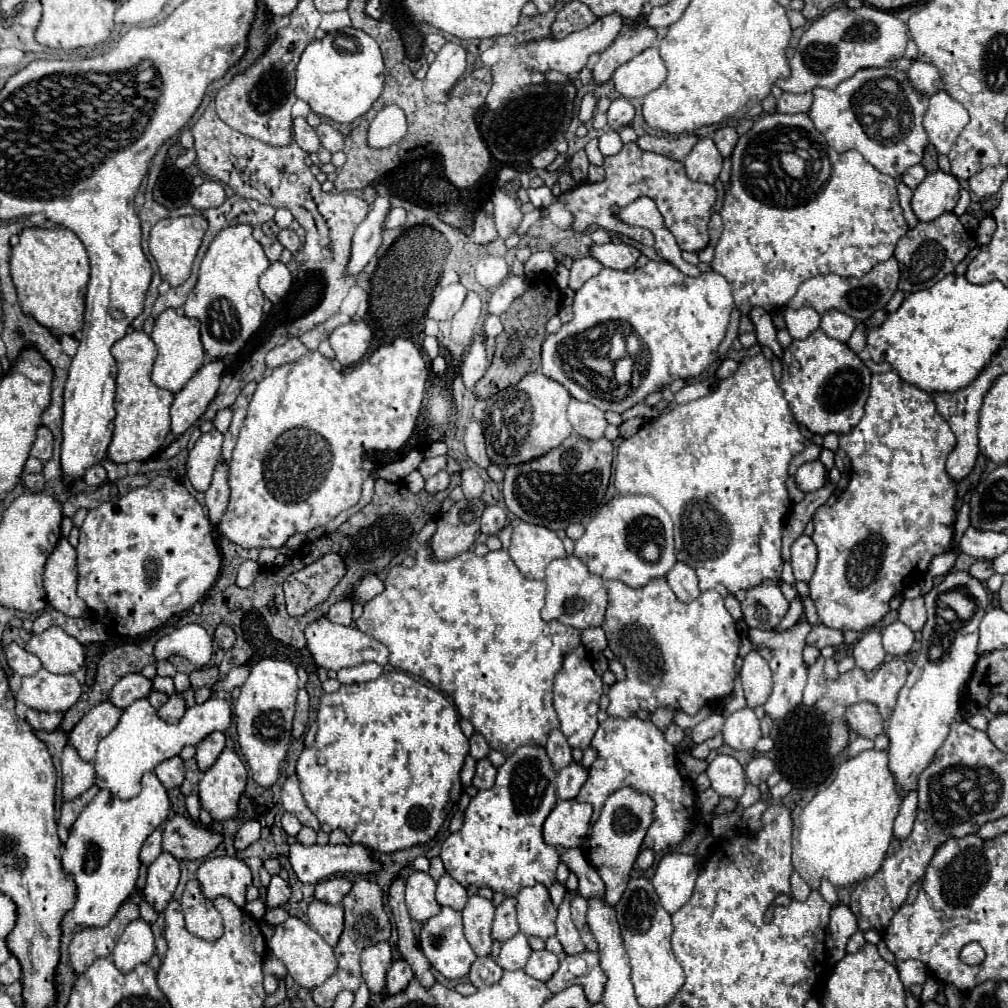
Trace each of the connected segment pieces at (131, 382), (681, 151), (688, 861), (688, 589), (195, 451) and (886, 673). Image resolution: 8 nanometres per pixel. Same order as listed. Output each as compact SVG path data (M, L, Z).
M130 331L112 345L112 355L118 365L116 377L116 419L114 435L108 447L108 459L114 463L146 461L154 457L170 435L170 405L174 393L160 389L150 381L150 371L156 361L156 345L144 331Z
M682 133L682 135L662 135L662 137L642 135L638 139L638 145L644 151L656 151L656 153L662 153L662 155L666 155L670 159L684 161L686 155L692 151L692 147L696 145L698 139L700 139L698 135L690 135L690 133Z
M668 853L660 859L652 885L668 913L676 913L692 897L700 873L700 857L684 853Z
M680 561L670 569L670 573L666 575L666 581L682 603L688 603L688 601L694 601L696 597L700 597L698 577L696 577L694 569L690 569L688 565L684 565Z
M216 429L200 435L200 439L190 449L186 461L186 477L190 479L196 491L208 489L212 481L212 471L220 459L220 449L222 449L222 433Z
M892 659L892 661L886 661L882 663L872 677L866 677L866 673L858 667L854 667L852 671L848 673L842 673L836 681L828 681L826 685L826 697L834 699L836 703L844 705L844 707L850 707L850 705L856 705L856 703L862 703L862 701L868 701L868 703L874 703L878 707L878 711L882 713L884 719L888 719L896 707L896 697L900 693L900 689L904 687L904 681L906 681L906 675L908 675L908 667L902 659Z

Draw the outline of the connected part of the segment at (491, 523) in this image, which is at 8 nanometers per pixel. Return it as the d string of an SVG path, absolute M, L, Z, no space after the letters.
M488 505L484 515L482 515L482 533L486 535L498 535L504 527L504 521L506 521L506 515L500 507L494 507L494 505Z

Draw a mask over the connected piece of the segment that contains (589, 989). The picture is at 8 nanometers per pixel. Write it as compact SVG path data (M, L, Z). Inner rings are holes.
M584 951L580 955L568 955L560 961L560 969L546 983L550 993L560 993L570 985L582 985L590 1001L600 1001L606 985L606 973L600 969L598 953Z

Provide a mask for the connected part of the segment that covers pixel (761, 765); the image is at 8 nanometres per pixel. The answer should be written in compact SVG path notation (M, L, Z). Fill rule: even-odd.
M758 755L758 757L754 757L754 759L748 763L748 767L746 767L746 777L748 777L748 781L750 781L752 785L758 785L758 783L766 781L766 777L768 777L772 771L774 771L774 763L772 763L768 757Z

